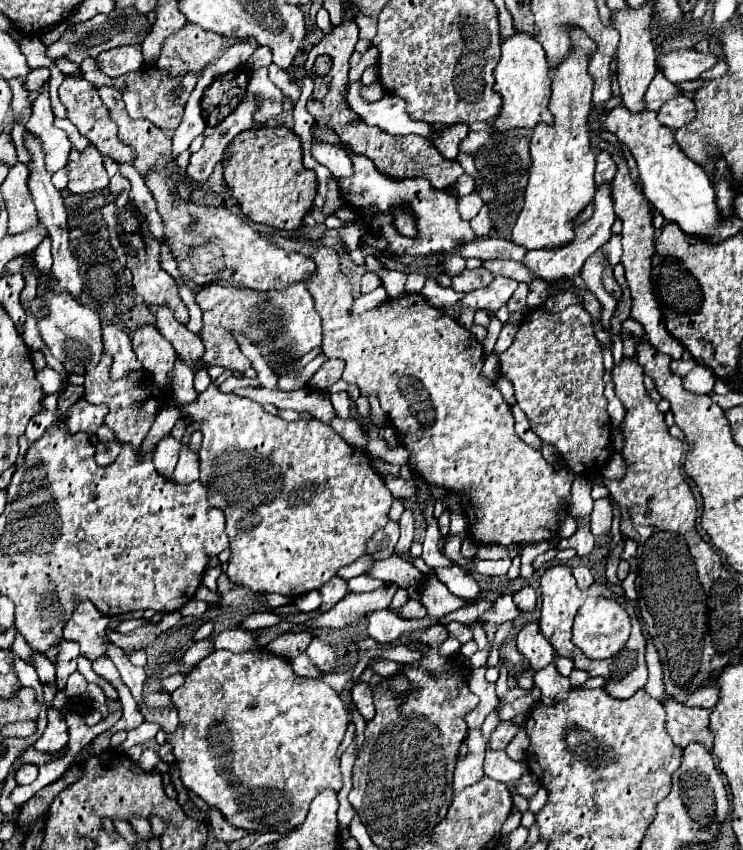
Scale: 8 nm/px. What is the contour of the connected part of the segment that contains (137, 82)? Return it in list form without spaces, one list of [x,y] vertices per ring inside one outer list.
[[[87,58],[81,62],[81,72],[83,78],[93,82],[97,88],[101,86],[117,86],[123,88],[123,102],[127,108],[127,114],[131,118],[147,118],[151,120],[155,126],[163,128],[163,130],[173,130],[181,124],[183,118],[183,110],[185,110],[185,102],[189,100],[189,94],[193,92],[193,86],[197,84],[197,78],[201,78],[201,74],[183,74],[181,78],[173,78],[169,74],[165,74],[163,70],[159,70],[157,66],[145,66],[137,72],[131,72],[127,76],[121,78],[109,78],[105,76],[93,58]]]

